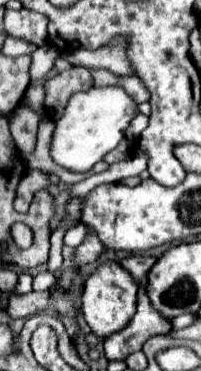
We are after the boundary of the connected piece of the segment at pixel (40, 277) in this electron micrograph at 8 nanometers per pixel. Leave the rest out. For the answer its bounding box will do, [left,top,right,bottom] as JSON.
[33,269,55,291]

